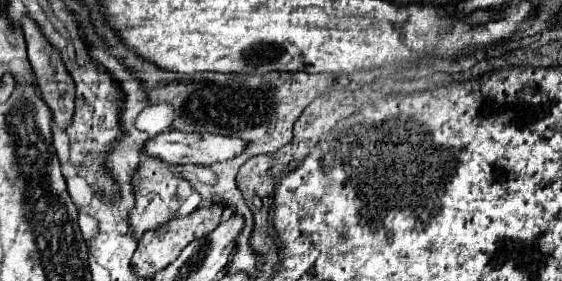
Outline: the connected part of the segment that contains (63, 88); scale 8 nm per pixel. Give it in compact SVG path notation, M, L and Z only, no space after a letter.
M29 17L23 19L23 35L25 35L25 41L27 41L27 55L29 55L33 73L37 77L37 85L41 89L41 97L49 105L55 123L61 129L65 129L71 123L71 113L73 113L73 85L71 85L71 79L67 77L67 71L63 67L63 61L61 61L59 53L39 33L39 27L35 25L35 21L31 21Z

